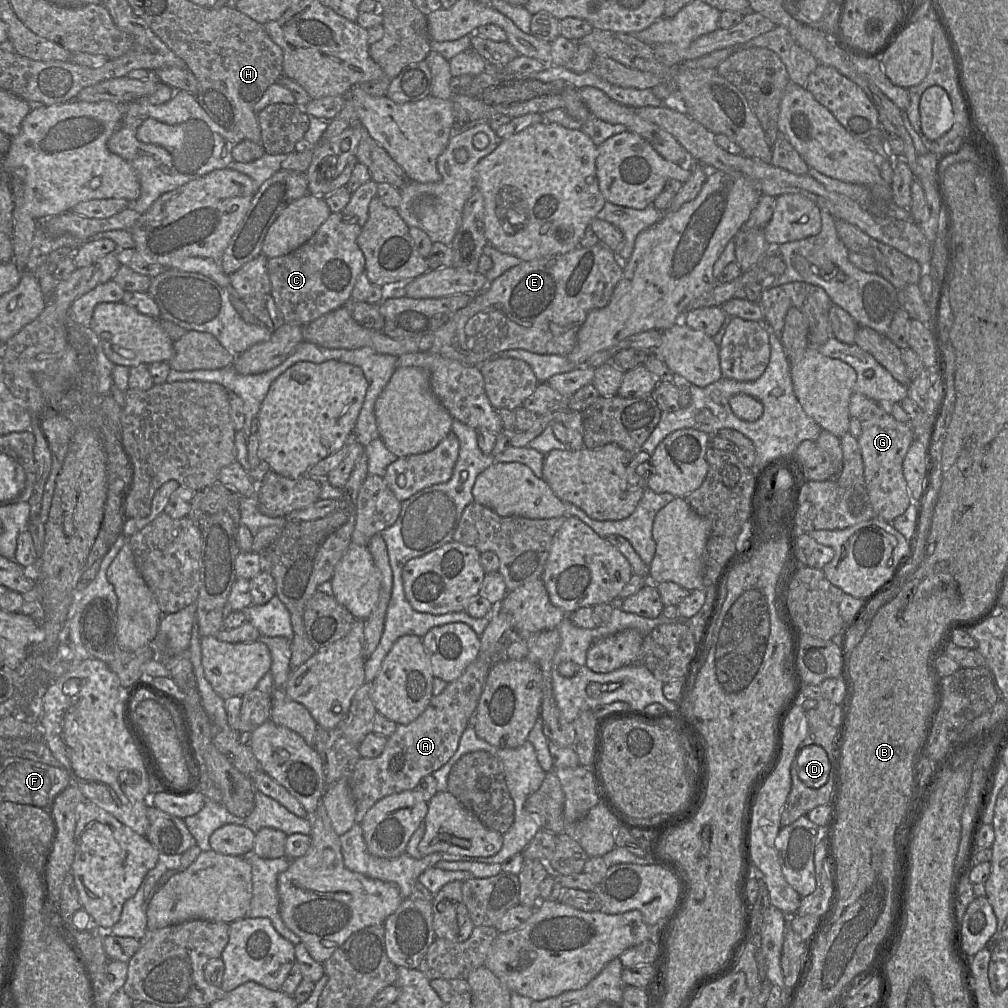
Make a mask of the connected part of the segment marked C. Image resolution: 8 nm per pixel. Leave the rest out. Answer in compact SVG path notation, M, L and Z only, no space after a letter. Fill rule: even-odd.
M331 213L315 234L294 251L267 260L270 295L284 323L304 327L317 318L343 307L351 300L351 292L360 274L365 272L365 258L357 245L361 226L351 216Z

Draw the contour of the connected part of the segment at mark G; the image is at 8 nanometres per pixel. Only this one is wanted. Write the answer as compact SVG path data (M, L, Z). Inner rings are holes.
M855 392L850 397L849 415L861 424L862 433L857 440L864 465L864 486L875 515L892 522L915 502L903 475L903 461L914 441L913 429L910 424L899 422L892 414L886 413L875 401Z

